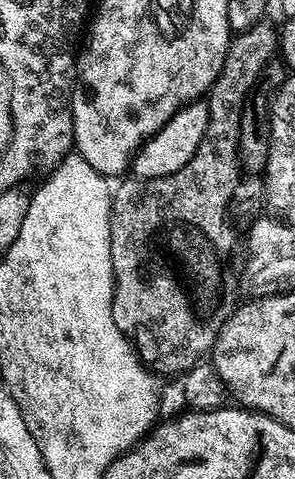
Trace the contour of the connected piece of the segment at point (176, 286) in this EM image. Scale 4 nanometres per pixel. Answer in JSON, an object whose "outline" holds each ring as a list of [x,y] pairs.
{"outline":[[[262,20],[240,32],[232,35],[229,51],[225,53],[223,68],[219,76],[214,80],[213,86],[209,89],[207,101],[209,104],[209,119],[207,120],[207,130],[203,132],[203,140],[199,140],[199,148],[195,148],[195,154],[183,168],[177,172],[171,172],[167,176],[155,176],[154,178],[134,178],[126,177],[121,187],[112,191],[113,203],[109,213],[109,223],[111,224],[111,264],[113,265],[113,315],[115,324],[131,339],[141,361],[150,370],[161,374],[184,375],[185,371],[196,366],[212,351],[215,340],[223,328],[223,324],[228,320],[229,315],[235,309],[233,298],[233,286],[225,279],[225,273],[229,270],[229,253],[233,250],[233,245],[237,242],[237,234],[232,230],[231,215],[229,212],[229,202],[233,199],[233,193],[238,182],[243,177],[242,167],[239,165],[237,149],[239,148],[239,120],[243,116],[243,104],[247,96],[253,91],[253,86],[257,83],[258,76],[263,72],[263,68],[269,62],[274,61],[279,50],[279,30],[276,25],[272,26],[269,20]]]}

